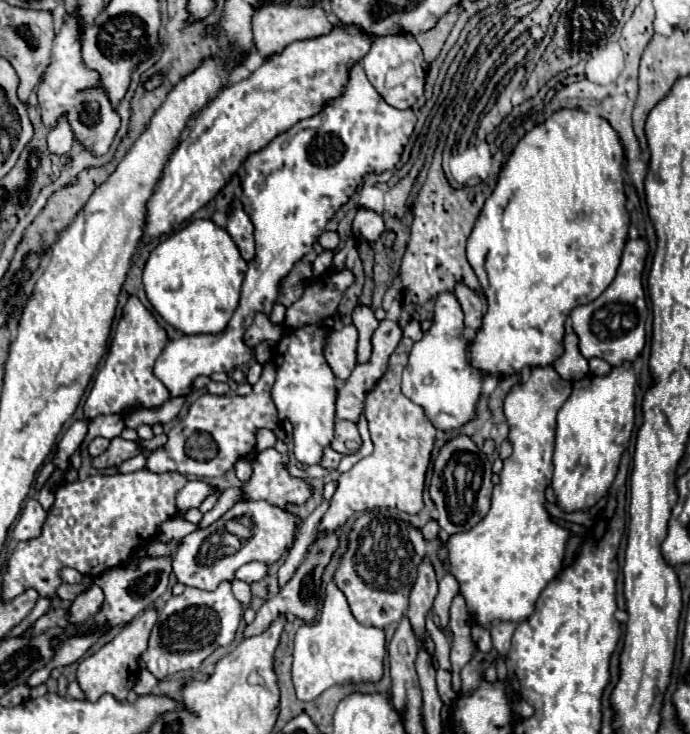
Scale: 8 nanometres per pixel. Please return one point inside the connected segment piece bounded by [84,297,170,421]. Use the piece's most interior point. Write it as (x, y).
(126, 381)

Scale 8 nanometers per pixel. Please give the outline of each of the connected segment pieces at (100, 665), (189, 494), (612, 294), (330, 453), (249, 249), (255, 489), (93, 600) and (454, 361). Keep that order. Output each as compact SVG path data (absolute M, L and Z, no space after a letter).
M150 607L144 613L140 613L136 619L132 619L110 643L106 643L100 651L96 651L94 655L86 657L80 661L78 665L78 685L84 691L88 701L98 701L102 695L110 693L114 695L118 701L126 701L128 691L134 687L136 683L136 675L140 673L140 665L138 665L138 657L148 649L148 637L150 637L150 629L156 623L156 611Z
M198 479L196 481L188 481L186 487L176 495L176 507L178 507L176 515L182 517L182 513L188 511L190 507L200 507L200 503L204 501L204 497L208 493L212 493L212 487L208 483L198 481Z
M630 239L624 247L622 267L618 267L616 279L610 283L610 287L596 301L588 305L578 305L570 313L582 357L600 357L608 361L612 367L616 367L624 361L634 361L636 355L644 349L648 301L642 285L642 275L646 267L646 257L648 243L644 239Z
M324 449L324 455L322 455L322 461L320 461L320 465L324 467L324 469L336 469L338 467L338 463L340 463L340 459L342 459L342 455L340 453L336 453L334 449Z
M238 201L234 203L234 207L230 211L230 221L228 221L226 231L236 241L242 259L246 263L250 263L254 259L254 237L252 237L254 227L252 227L248 215L244 213L244 209L242 209L242 205Z
M274 447L260 451L252 463L252 477L240 487L242 499L268 501L280 509L288 505L304 505L312 495L312 485L304 479L296 479L286 469L288 455L278 453Z
M90 585L86 591L82 591L70 605L68 605L68 615L74 625L88 623L100 609L104 601L102 589L98 585Z
M440 293L432 327L412 347L402 375L402 393L424 407L432 425L440 431L460 429L476 417L484 373L470 363L470 341L464 337L464 313L452 293Z

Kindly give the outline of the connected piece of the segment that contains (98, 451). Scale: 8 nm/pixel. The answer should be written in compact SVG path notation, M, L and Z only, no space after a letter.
M96 437L96 439L90 441L90 445L88 445L88 453L90 453L92 457L98 457L98 455L102 455L102 453L108 449L108 445L110 445L110 439Z

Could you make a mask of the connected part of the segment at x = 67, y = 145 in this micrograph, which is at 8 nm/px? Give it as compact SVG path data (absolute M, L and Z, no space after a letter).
M60 117L60 121L48 133L48 149L56 155L66 155L74 145L74 133L68 125L68 117Z

